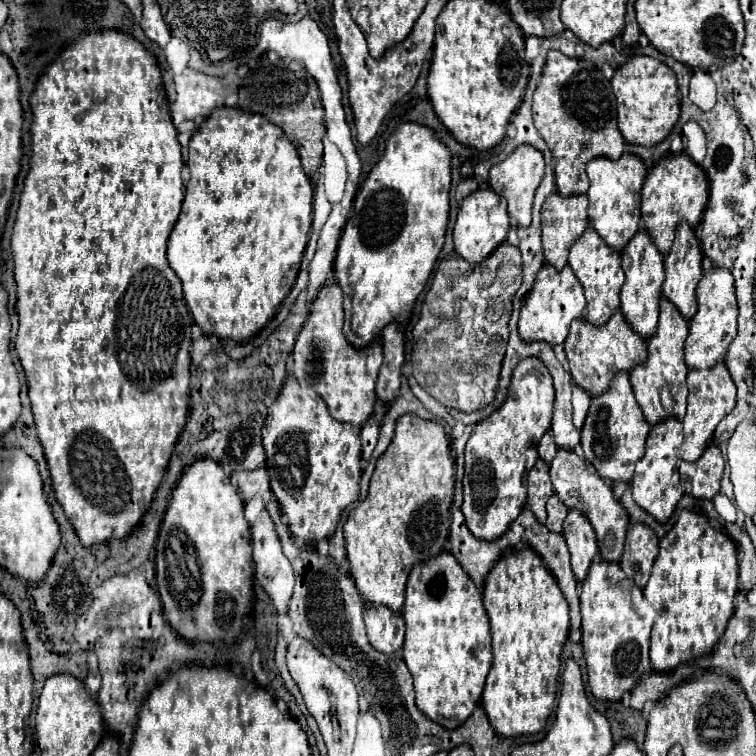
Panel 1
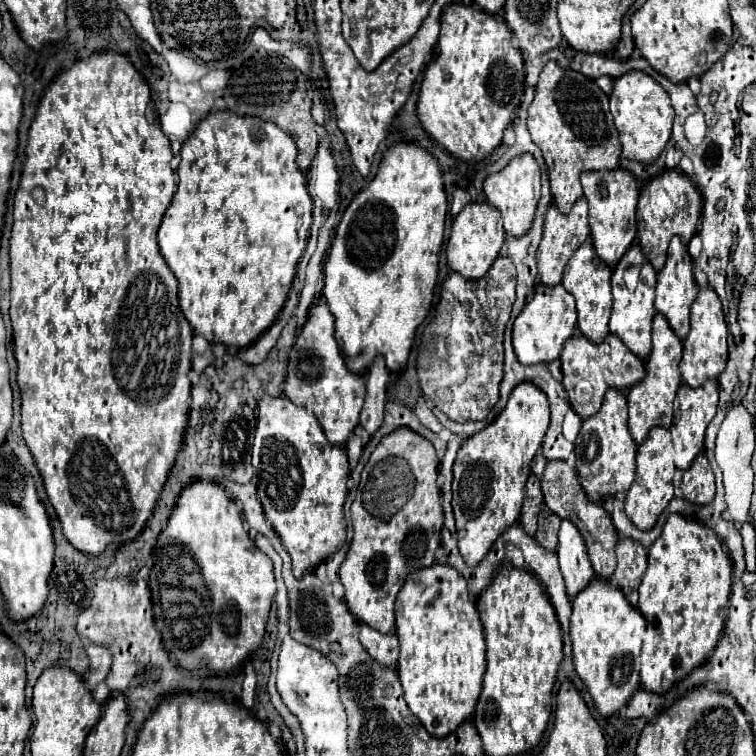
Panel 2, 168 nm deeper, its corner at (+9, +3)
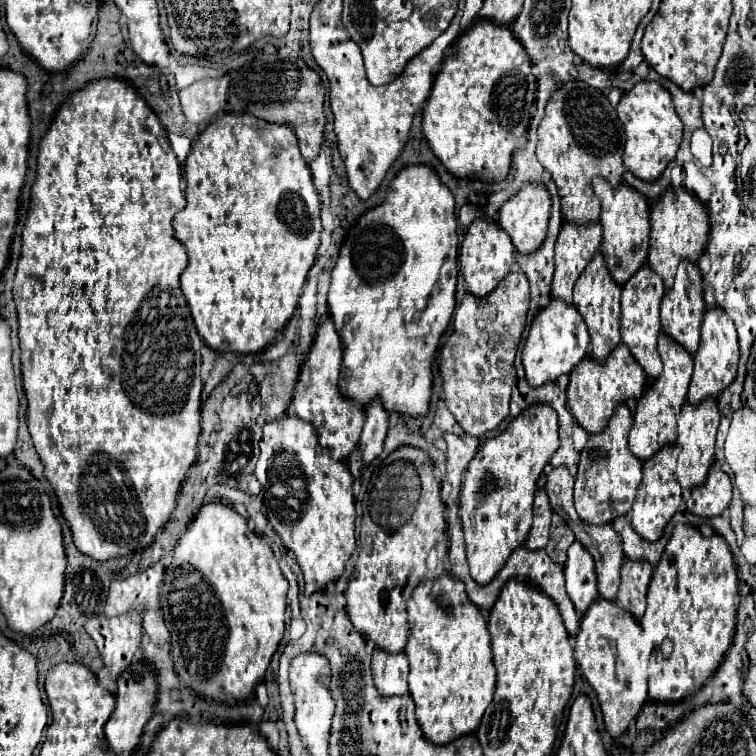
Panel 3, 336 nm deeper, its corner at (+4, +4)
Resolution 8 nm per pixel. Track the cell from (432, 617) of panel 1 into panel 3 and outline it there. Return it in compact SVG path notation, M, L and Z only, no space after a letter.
M442 574L436 580L424 580L422 584L418 584L412 592L412 600L408 602L408 628L410 634L408 644L404 648L404 654L410 660L408 688L416 704L416 718L424 736L428 736L428 740L432 740L434 744L448 744L456 736L474 732L480 724L486 706L492 702L496 670L492 664L486 618L470 602L464 582L452 574Z

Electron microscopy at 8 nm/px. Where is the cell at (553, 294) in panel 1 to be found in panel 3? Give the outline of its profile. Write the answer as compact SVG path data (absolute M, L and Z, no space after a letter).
M552 298L550 304L534 316L530 334L522 350L522 364L526 370L528 384L540 386L548 380L556 382L560 374L570 374L572 368L586 356L588 342L590 342L590 336L576 306L566 304L558 298Z

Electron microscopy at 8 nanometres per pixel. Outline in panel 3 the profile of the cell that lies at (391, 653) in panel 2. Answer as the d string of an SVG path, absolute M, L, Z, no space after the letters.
M374 648L372 652L372 676L378 692L382 696L408 694L408 658L404 652L392 654L384 648Z

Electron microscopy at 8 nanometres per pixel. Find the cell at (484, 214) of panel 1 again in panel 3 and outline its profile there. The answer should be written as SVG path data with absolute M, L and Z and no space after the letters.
M476 218L464 234L464 240L460 246L460 256L458 256L460 272L464 274L468 292L474 296L486 296L488 292L492 292L492 288L496 288L496 284L510 272L510 268L514 264L512 252L514 252L514 246L498 224L488 222L484 218Z

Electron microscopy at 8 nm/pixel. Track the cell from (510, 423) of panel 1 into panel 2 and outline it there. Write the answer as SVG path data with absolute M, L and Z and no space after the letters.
M519 383L509 401L507 407L501 411L501 415L485 427L481 433L469 437L463 447L457 453L457 461L453 467L453 513L457 521L457 545L467 561L467 565L479 565L483 557L491 551L497 537L507 531L513 523L519 521L523 497L525 497L525 483L529 477L529 463L533 461L535 453L541 449L545 433L549 427L549 401L543 391L539 391L531 383Z

